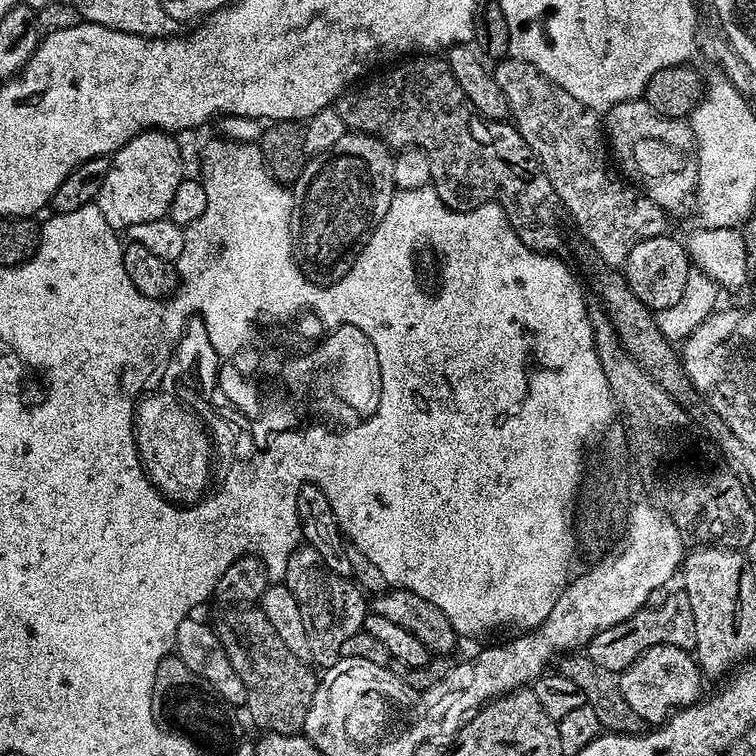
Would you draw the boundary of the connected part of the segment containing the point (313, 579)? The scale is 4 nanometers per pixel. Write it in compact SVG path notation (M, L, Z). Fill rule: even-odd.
M302 544L293 549L287 560L287 574L284 583L294 594L300 612L302 612L313 663L315 665L317 663L319 665L317 667L322 670L336 665L342 656L343 643L352 638L354 634L363 631L365 618L368 615L365 593L358 584L347 577L334 574L325 565L318 550L314 550L309 544Z

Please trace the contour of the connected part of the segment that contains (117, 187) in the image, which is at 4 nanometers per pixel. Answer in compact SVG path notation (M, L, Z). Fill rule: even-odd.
M149 130L128 140L111 157L106 182L98 194L95 205L111 228L126 230L138 222L165 219L174 199L174 192L186 176L184 156L175 135Z

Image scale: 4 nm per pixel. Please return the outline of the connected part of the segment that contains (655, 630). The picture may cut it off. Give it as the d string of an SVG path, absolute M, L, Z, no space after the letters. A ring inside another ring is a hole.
M676 590L673 596L664 600L661 608L645 606L635 612L626 622L599 632L588 644L586 655L594 658L598 666L617 674L629 668L646 650L654 646L674 646L684 652L692 652L696 646L694 631L694 609L690 607L690 598L683 590Z

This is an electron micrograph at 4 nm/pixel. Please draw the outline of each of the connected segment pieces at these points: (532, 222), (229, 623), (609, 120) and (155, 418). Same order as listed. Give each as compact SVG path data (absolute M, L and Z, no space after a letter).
M420 54L405 59L401 64L404 64L401 68L366 85L361 92L349 91L336 101L334 108L340 111L340 120L345 124L343 127L376 136L393 150L419 149L429 159L431 187L436 189L445 206L456 212L469 212L483 204L499 204L526 247L545 254L559 253L564 244L564 228L560 225L561 202L554 186L550 186L544 167L530 146L526 146L516 125L502 120L485 120L482 114L478 114L478 110L474 110L474 102L466 98L462 86L458 86L454 74L450 74L447 59L436 54Z
M228 606L220 611L224 612L214 619L216 637L230 658L230 666L238 670L242 686L246 686L246 709L253 722L265 733L299 733L314 702L317 673L312 673L305 661L290 652L259 606Z
M623 100L608 109L604 116L606 138L619 171L631 182L637 184L647 199L655 202L666 212L680 209L693 197L697 182L697 166L699 160L696 152L696 140L693 130L683 119L668 119L658 115L645 102L639 100Z
M157 391L152 396L145 395L136 411L137 452L149 479L167 498L180 504L197 503L204 495L210 474L210 444L197 418L184 406L173 393Z

